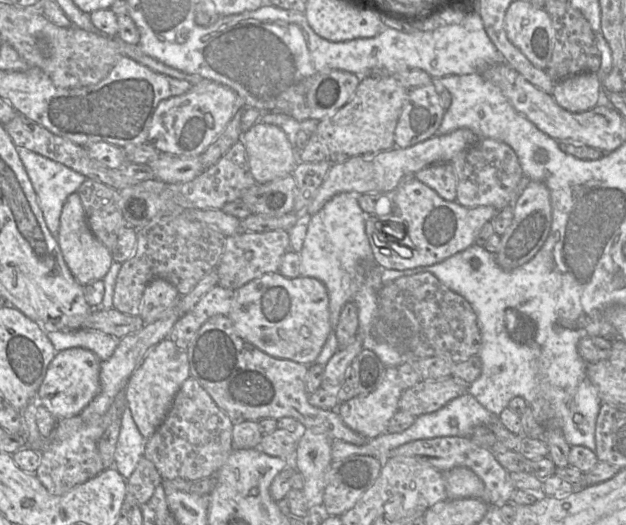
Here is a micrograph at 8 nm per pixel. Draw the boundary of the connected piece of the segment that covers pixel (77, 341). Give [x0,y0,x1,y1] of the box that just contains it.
[45,329,119,362]

